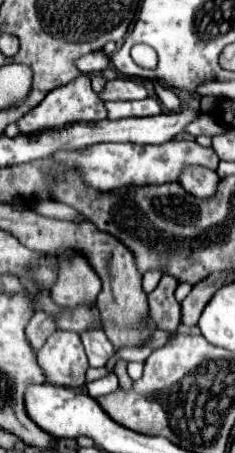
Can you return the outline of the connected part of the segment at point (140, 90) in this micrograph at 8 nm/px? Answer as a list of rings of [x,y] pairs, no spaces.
[[[119,75],[117,79],[113,79],[105,85],[105,89],[99,93],[99,97],[103,101],[133,101],[133,99],[145,99],[145,97],[149,97],[149,93],[141,81]]]

